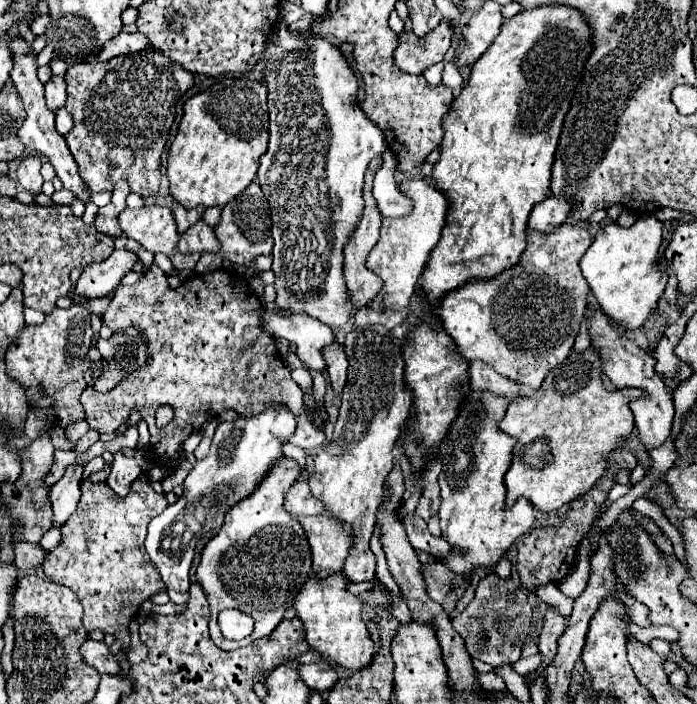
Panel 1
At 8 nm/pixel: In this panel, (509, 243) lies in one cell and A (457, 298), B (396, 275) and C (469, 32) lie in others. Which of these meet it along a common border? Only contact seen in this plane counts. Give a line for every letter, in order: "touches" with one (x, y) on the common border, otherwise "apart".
A: touches (489, 279)
B: touches (441, 230)
C: touches (489, 46)

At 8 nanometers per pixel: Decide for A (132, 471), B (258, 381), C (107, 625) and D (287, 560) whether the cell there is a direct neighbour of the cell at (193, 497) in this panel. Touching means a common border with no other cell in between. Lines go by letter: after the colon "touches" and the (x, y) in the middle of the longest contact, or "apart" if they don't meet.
A: apart
B: touches (282, 404)
C: touches (148, 553)
D: touches (251, 494)

